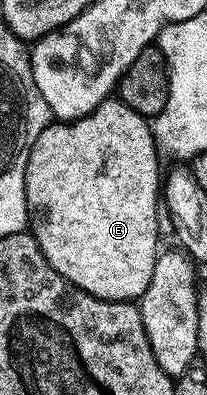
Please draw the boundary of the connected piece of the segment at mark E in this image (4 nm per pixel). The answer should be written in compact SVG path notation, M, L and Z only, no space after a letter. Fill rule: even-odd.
M109 97L103 103L97 105L86 117L71 121L53 121L49 123L42 133L38 133L38 141L28 150L28 164L26 165L26 209L28 210L28 227L30 233L38 241L46 261L66 281L70 281L78 289L90 293L99 299L109 299L110 301L139 300L140 296L146 293L146 285L150 285L150 277L154 277L154 265L160 243L160 219L156 216L156 207L162 203L162 167L160 171L160 159L156 146L156 136L152 133L152 123L147 118L123 103L118 97Z

